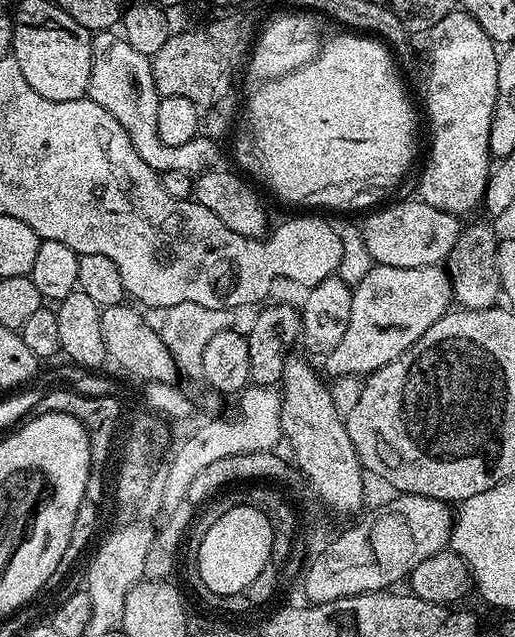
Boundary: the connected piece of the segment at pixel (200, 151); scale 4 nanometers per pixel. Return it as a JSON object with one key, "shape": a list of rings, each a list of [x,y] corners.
{"shape":[[[115,30],[96,32],[91,38],[91,73],[87,96],[97,102],[97,106],[109,110],[117,122],[121,122],[125,134],[129,134],[129,142],[133,142],[133,150],[137,150],[141,162],[145,162],[145,166],[153,171],[162,174],[165,170],[185,170],[185,174],[194,178],[201,172],[214,169],[220,145],[206,134],[200,134],[182,146],[165,146],[165,142],[161,142],[157,135],[157,106],[161,97],[154,87],[143,88],[145,74],[150,70],[151,57],[141,54],[141,50],[133,50],[126,36]]]}

